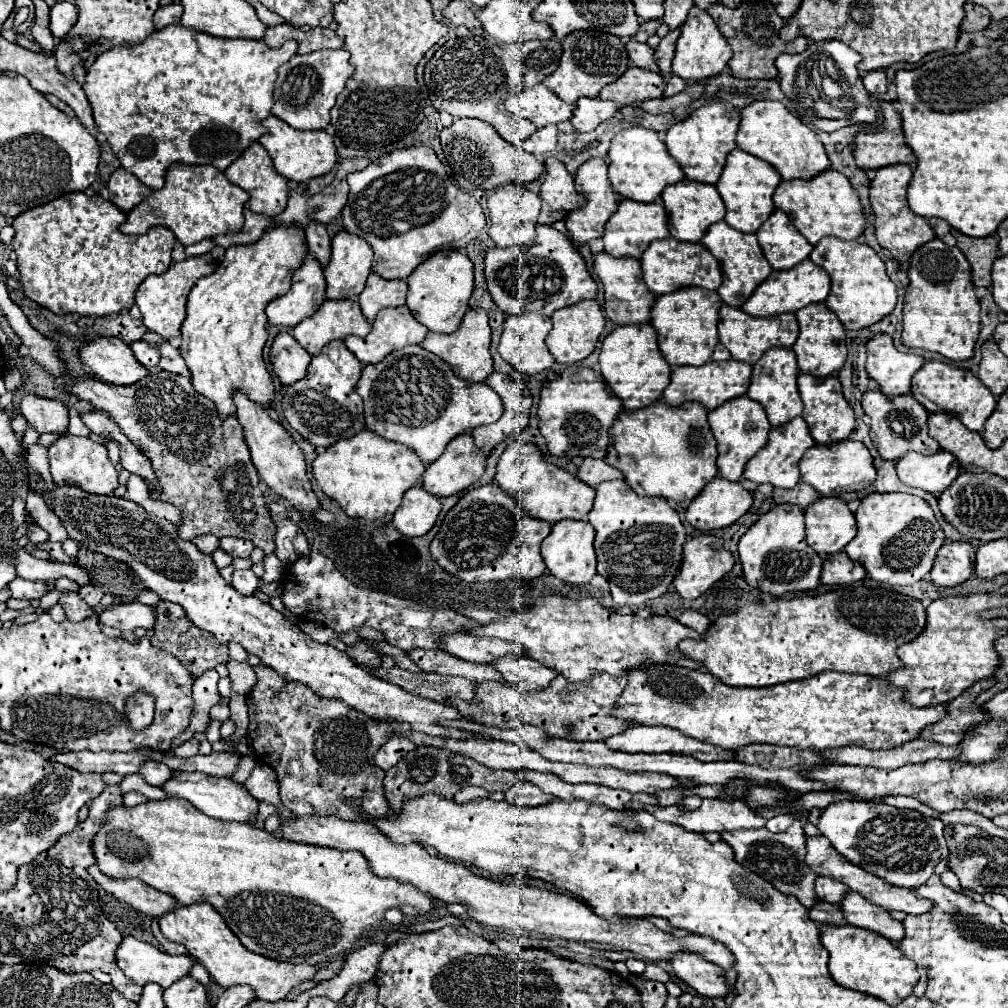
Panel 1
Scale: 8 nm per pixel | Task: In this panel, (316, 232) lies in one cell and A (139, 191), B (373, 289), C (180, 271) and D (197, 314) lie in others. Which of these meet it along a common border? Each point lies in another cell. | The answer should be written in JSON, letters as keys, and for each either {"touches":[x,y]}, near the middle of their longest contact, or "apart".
{"A":"apart","B":"apart","C":"apart","D":{"touches":[305,239]}}

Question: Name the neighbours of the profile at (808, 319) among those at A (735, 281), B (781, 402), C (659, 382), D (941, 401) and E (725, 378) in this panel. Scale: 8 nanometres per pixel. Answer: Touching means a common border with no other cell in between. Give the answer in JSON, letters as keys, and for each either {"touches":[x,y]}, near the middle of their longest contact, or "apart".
{"A":"apart","B":{"touches":[796,359]},"C":"apart","D":"apart","E":"apart"}

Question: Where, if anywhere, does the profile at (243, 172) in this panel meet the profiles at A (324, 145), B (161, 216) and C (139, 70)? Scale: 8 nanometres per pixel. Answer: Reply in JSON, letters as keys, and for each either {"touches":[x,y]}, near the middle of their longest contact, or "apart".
{"A":{"touches":[272,161]},"B":{"touches":[239,187]},"C":{"touches":[239,156]}}

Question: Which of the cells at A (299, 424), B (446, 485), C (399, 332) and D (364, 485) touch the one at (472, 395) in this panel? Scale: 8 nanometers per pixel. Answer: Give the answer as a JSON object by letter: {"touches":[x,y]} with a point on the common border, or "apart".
{"A":{"touches":[361,396]},"B":{"touches":[446,445]},"C":{"touches":[390,353]},"D":{"touches":[398,442]}}

